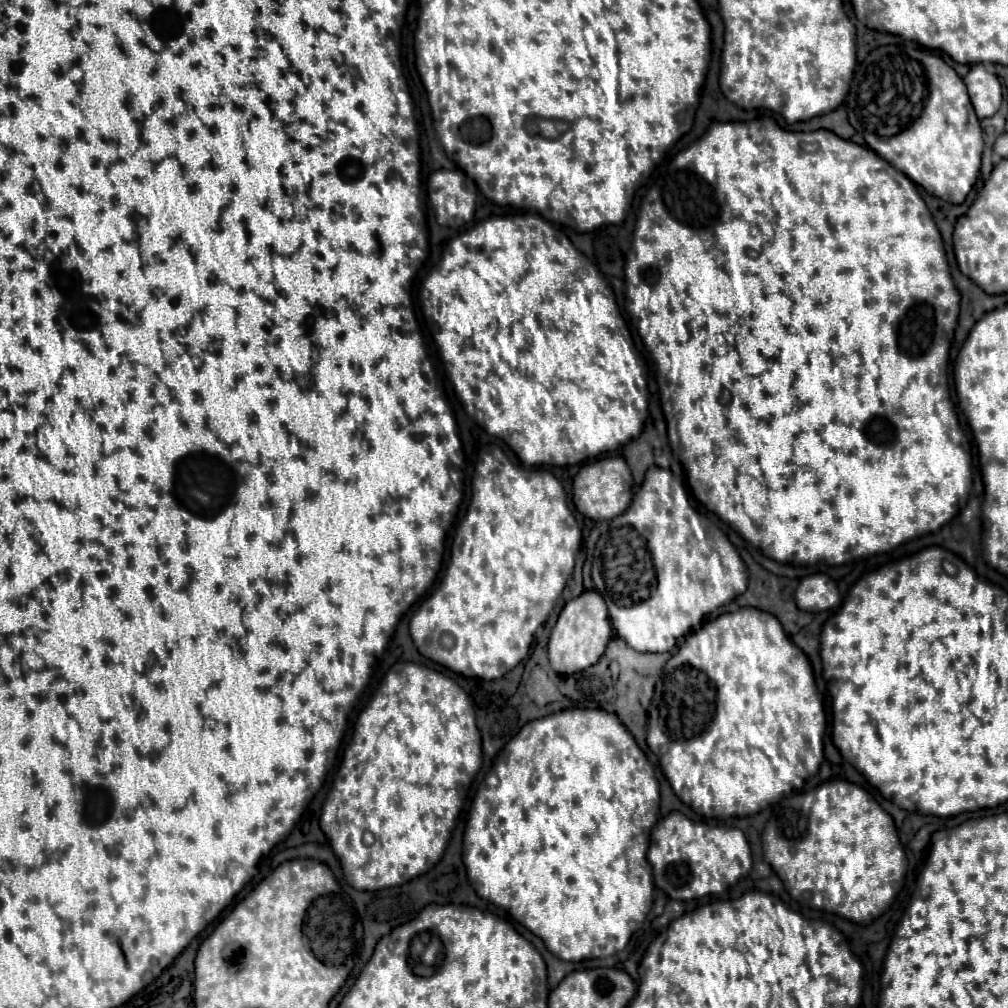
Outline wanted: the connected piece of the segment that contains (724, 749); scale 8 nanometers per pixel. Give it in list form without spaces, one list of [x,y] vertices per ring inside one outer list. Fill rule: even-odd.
[[[740,608],[738,612],[732,612],[732,614],[720,614],[718,618],[703,623],[700,630],[692,632],[684,640],[680,650],[666,662],[662,702],[660,702],[660,694],[656,694],[656,698],[652,698],[648,716],[650,716],[650,722],[648,722],[646,742],[648,742],[650,750],[660,758],[660,766],[662,766],[666,778],[670,780],[672,790],[684,804],[698,810],[706,818],[725,820],[730,817],[756,814],[770,802],[778,800],[782,794],[788,794],[794,788],[802,788],[808,777],[818,772],[824,760],[822,739],[826,717],[820,694],[816,690],[814,676],[812,676],[811,664],[808,662],[806,654],[786,636],[780,622],[772,614],[766,614],[756,608]]]

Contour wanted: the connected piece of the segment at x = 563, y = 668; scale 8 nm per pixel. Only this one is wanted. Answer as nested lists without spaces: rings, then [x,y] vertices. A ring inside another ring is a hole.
[[[584,590],[578,598],[572,598],[558,616],[556,626],[548,640],[548,660],[556,674],[574,674],[596,664],[604,654],[606,642],[612,636],[604,598],[596,590]]]

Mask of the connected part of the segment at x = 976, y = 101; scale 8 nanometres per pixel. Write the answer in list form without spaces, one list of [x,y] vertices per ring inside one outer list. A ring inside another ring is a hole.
[[[974,64],[964,76],[964,84],[978,118],[988,118],[998,112],[1002,104],[1002,86],[994,72],[990,72],[984,64]]]

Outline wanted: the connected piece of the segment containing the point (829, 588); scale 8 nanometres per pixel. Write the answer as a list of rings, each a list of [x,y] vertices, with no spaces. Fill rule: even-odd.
[[[810,574],[802,578],[796,590],[796,604],[800,610],[822,612],[838,608],[842,602],[834,580],[828,574]]]

